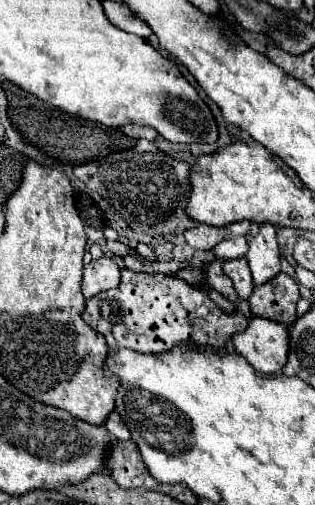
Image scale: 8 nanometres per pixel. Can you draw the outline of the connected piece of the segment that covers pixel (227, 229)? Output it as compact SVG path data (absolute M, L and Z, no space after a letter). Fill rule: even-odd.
M234 222L222 228L208 226L208 224L196 224L184 232L184 238L188 246L196 250L212 250L218 242L240 236L240 234L248 234L248 232L250 232L250 222Z

